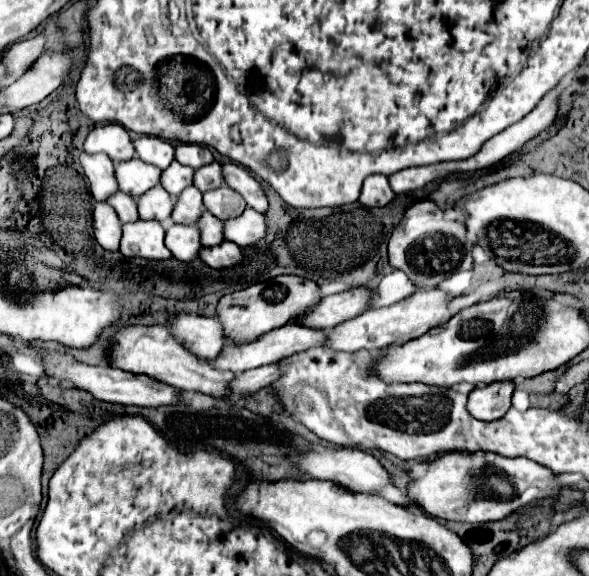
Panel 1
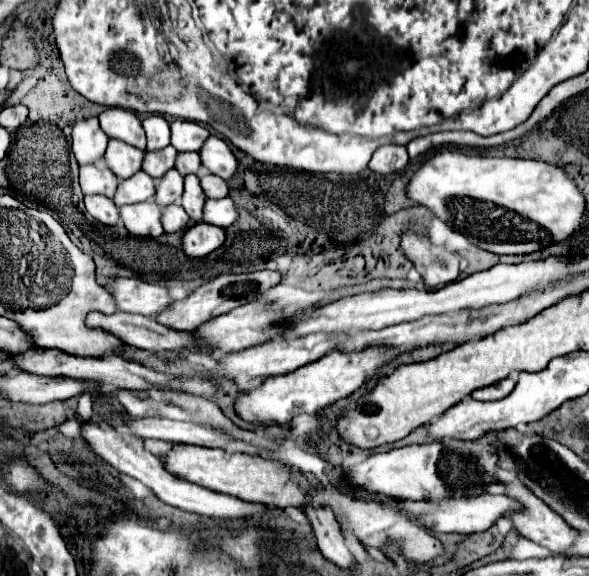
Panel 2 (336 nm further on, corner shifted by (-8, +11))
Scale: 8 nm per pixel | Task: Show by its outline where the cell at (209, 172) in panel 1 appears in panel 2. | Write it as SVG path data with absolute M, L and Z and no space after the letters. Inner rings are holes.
M178 153L176 155L176 165L174 169L180 175L190 175L190 173L198 173L200 167L200 157L198 153Z

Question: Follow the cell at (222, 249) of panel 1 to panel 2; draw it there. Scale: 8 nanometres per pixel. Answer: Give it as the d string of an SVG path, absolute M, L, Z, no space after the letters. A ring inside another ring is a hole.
M196 223L182 235L182 249L188 257L206 257L224 243L224 229L208 223Z

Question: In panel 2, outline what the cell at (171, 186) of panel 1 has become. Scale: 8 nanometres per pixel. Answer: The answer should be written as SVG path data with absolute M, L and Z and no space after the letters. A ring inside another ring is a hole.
M168 145L168 147L160 149L160 151L146 151L144 161L142 161L142 171L146 171L154 179L162 177L168 169L174 167L176 153L178 151L172 145Z

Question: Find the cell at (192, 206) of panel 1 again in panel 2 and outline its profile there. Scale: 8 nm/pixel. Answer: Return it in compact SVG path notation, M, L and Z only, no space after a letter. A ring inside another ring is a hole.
M170 169L168 173L164 173L164 177L156 179L154 201L160 207L166 207L170 203L178 203L182 197L182 191L184 191L184 177L176 169Z

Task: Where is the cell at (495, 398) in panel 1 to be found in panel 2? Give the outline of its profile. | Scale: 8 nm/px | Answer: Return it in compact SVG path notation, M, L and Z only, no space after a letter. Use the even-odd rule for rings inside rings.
M502 379L494 385L476 389L472 393L472 399L476 399L476 401L498 401L498 399L504 399L506 395L510 395L512 389L514 389L514 381L512 379Z

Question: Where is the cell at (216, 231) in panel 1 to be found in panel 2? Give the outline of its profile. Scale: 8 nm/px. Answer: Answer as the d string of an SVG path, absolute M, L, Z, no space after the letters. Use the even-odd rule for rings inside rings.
M196 175L184 177L184 193L182 193L182 207L190 215L192 221L202 221L202 207L204 207L206 195L198 183Z

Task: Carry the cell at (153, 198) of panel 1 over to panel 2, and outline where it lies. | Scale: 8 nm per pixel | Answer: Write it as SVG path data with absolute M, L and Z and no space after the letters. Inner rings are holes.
M138 171L134 173L130 179L124 179L118 189L116 189L116 197L112 199L118 207L122 205L128 205L128 203L142 203L142 201L148 201L152 199L156 193L156 187L154 187L154 179L144 173L144 171Z

